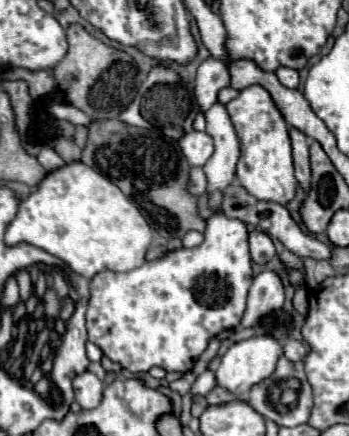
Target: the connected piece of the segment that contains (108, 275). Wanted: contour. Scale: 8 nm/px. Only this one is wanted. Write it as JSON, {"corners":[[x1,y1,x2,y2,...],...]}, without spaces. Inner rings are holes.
{"corners":[[214,213,204,231,204,243,192,249,180,247,160,259,146,261,142,267,116,273,100,271,90,279,90,303,86,311,88,341,96,343,106,357,132,373,148,371,158,365,164,371,186,373,194,367,208,343,226,329,240,325,250,289,252,269,248,251,248,229,242,221]]}

